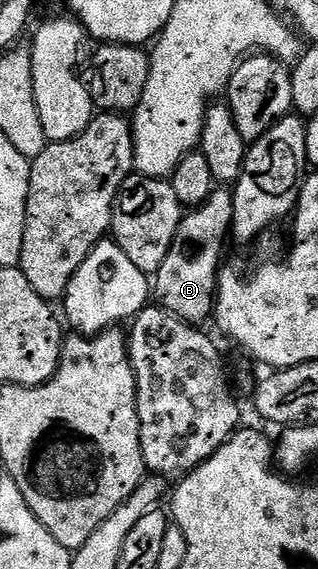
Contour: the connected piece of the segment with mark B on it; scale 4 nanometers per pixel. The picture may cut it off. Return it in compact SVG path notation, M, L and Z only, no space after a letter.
M218 187L204 203L193 206L183 212L180 227L176 227L176 239L172 239L169 255L160 263L158 272L152 281L152 293L159 297L161 308L167 309L181 321L189 325L201 326L201 321L210 321L216 294L218 275L222 261L222 248L226 237L232 233L232 215L234 214L234 194L229 188Z

